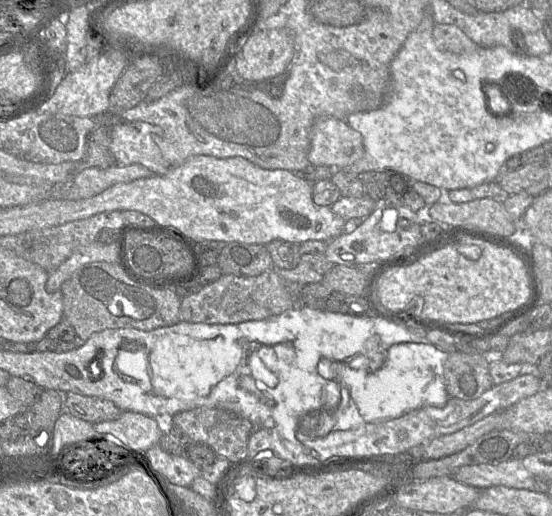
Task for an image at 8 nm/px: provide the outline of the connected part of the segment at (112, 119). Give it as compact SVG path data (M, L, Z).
M107 111L101 116L90 117L97 119L97 126L87 135L85 155L82 160L76 163L75 173L79 173L86 168L108 168L115 164L115 158L110 150L111 130L115 125L125 122L120 114Z

